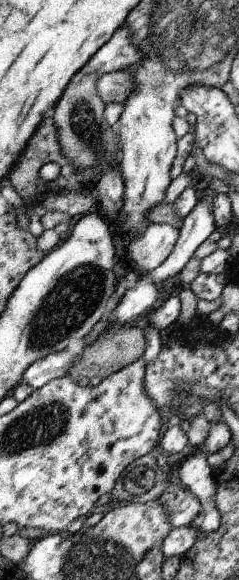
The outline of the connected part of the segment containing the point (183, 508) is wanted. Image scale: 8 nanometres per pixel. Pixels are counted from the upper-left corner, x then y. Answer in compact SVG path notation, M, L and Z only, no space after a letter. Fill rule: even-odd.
M170 484L158 500L168 513L173 528L190 526L201 519L202 504L189 489Z

